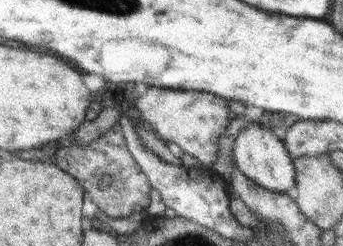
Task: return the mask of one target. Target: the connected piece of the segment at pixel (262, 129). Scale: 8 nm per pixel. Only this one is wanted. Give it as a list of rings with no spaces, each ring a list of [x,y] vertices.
[[[252,123],[241,130],[232,145],[232,159],[237,170],[259,187],[267,191],[288,193],[294,185],[295,171],[291,156],[284,150],[283,142],[279,140],[270,128],[258,123]]]

